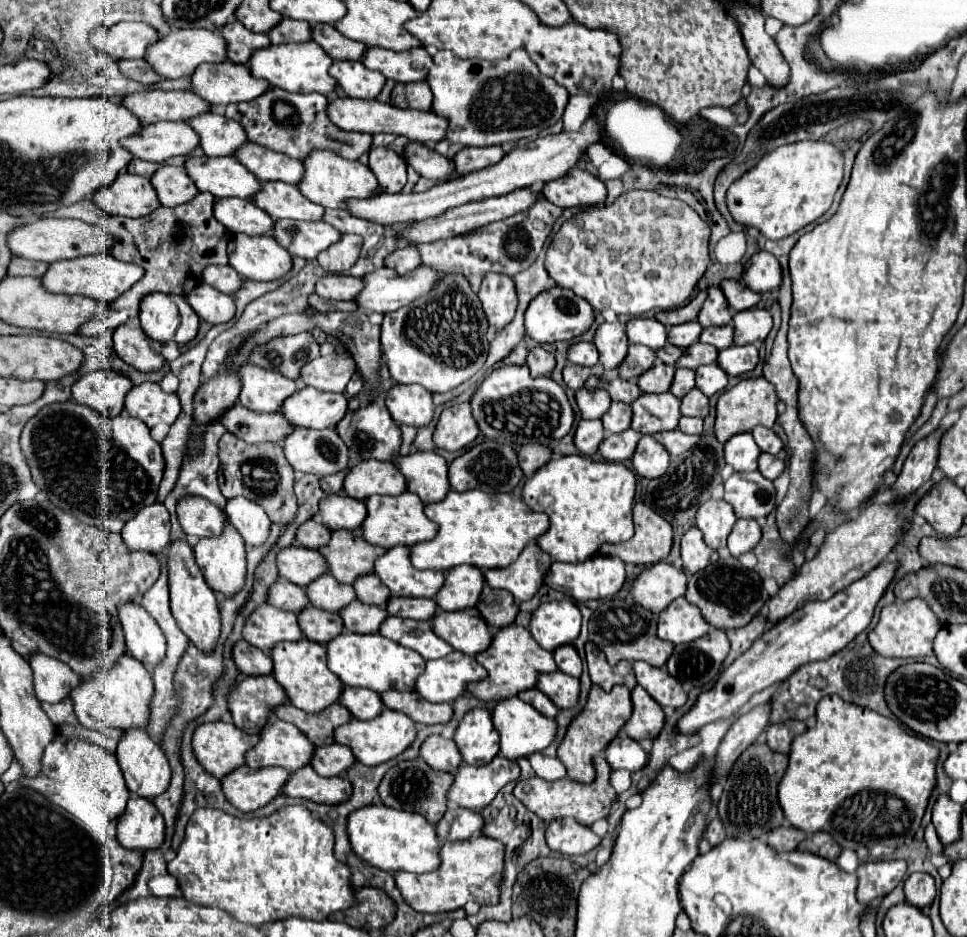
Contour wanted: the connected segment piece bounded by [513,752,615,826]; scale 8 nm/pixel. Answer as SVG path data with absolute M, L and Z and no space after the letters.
M599 752L595 758L593 758L593 766L595 766L595 780L589 782L589 784L581 784L581 782L573 782L569 778L561 778L561 780L555 780L555 782L547 782L543 778L529 778L529 780L519 780L515 784L515 790L513 794L531 810L535 812L541 820L549 822L553 818L575 818L579 824L583 826L591 826L595 820L599 818L605 818L609 814L609 806L611 806L611 800L615 798L615 790L611 788L609 784L609 774L611 774L611 768L603 756L603 752Z

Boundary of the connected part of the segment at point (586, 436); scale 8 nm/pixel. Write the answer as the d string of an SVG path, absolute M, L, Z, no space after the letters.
M579 420L573 442L581 454L593 456L603 438L605 438L605 432L603 432L601 420Z

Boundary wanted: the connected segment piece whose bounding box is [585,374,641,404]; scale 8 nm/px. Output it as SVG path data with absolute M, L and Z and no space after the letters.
M609 374L609 376L603 376L603 378L591 376L585 382L585 386L587 388L605 388L609 392L611 400L619 400L619 402L627 402L627 404L631 404L637 396L641 396L641 390L639 390L639 386L635 382L621 380L615 374Z

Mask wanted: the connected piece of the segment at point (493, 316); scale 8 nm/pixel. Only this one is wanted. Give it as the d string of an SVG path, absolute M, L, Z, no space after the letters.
M497 272L485 274L479 288L479 298L491 326L503 328L513 320L517 308L517 294L509 276L501 276Z

